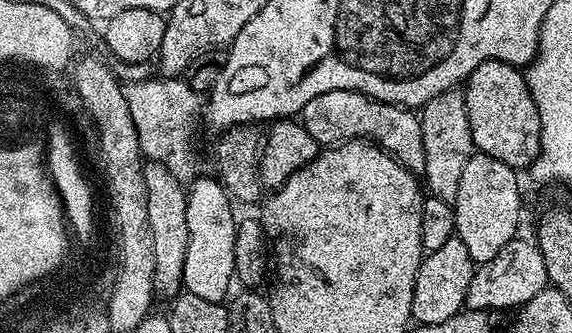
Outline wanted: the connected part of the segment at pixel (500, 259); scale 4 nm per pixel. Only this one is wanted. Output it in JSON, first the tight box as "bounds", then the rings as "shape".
{"bounds":[465,236,548,310],"shape":[[[522,236],[511,239],[493,260],[476,265],[473,280],[469,280],[469,292],[465,303],[468,310],[511,310],[524,306],[533,296],[548,289],[545,260],[538,245],[526,242]]]}

